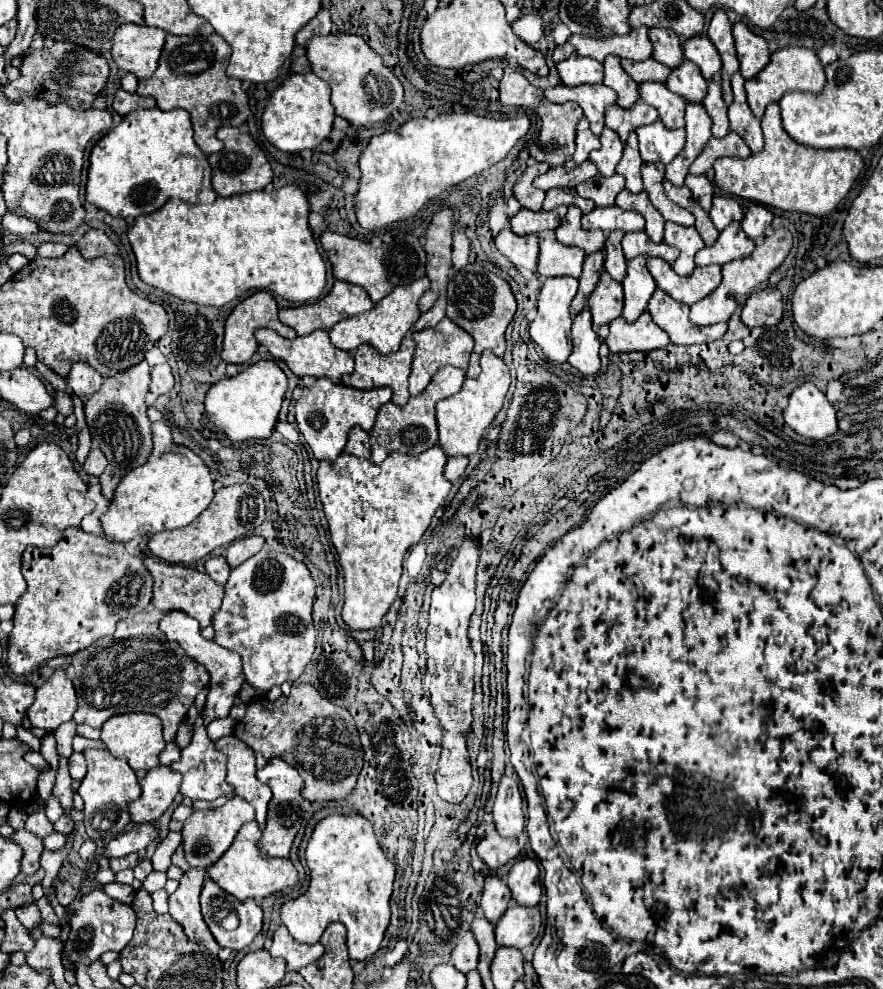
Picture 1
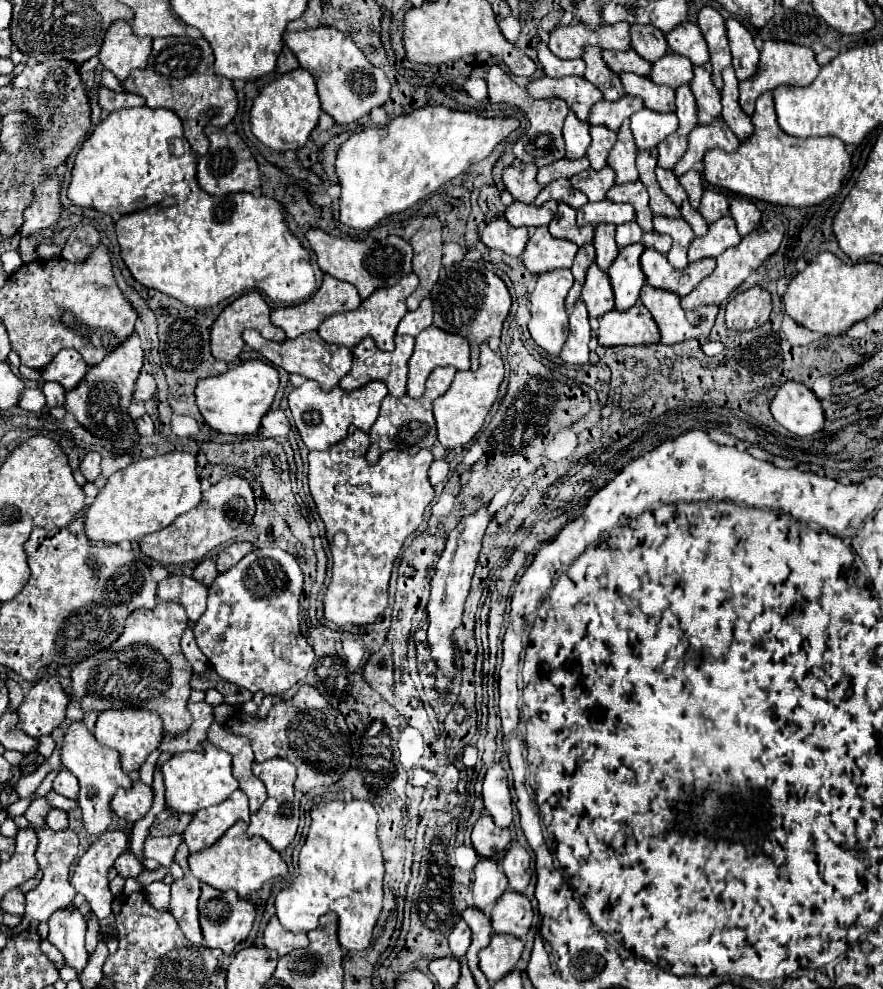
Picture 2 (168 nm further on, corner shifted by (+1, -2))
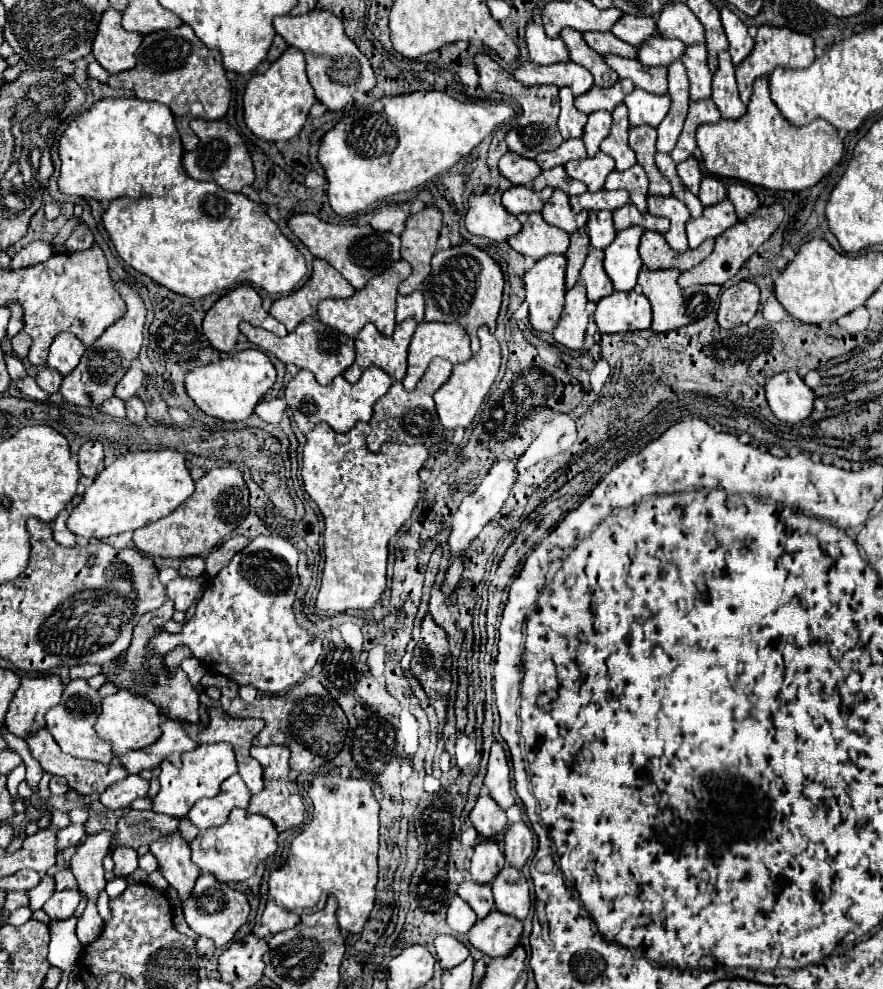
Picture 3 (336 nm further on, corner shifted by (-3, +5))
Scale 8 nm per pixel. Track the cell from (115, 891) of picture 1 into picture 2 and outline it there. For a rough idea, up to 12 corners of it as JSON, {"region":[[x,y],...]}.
{"region":[[121,830],[103,832],[79,858],[71,886],[97,918],[111,916],[107,872],[127,850]]}

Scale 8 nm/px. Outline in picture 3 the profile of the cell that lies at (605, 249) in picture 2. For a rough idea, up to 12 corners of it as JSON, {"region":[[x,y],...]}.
{"region":[[611,211],[589,213],[591,247],[607,249],[615,239]]}

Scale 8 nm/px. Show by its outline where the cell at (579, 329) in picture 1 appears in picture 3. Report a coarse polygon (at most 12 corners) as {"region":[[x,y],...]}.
{"region":[[583,285],[567,291],[553,331],[557,343],[583,349],[589,315]]}

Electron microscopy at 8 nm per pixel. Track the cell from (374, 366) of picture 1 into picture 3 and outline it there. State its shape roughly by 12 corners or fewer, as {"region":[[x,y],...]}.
{"region":[[397,323],[393,337],[367,325],[355,337],[355,363],[343,373],[357,383],[369,367],[395,381],[407,373],[417,323]]}

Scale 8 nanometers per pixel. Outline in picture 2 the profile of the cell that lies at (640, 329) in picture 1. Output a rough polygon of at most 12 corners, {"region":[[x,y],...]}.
{"region":[[643,304],[599,318],[601,346],[659,342]]}

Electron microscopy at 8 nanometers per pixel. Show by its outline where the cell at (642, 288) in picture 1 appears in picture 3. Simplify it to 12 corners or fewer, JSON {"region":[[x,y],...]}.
{"region":[[619,231],[605,249],[605,271],[615,291],[637,285],[643,231]]}

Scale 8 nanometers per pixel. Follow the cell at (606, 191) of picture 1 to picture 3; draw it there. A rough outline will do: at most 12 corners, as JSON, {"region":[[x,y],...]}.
{"region":[[597,153],[593,159],[569,161],[569,177],[601,191],[615,169],[613,157]]}

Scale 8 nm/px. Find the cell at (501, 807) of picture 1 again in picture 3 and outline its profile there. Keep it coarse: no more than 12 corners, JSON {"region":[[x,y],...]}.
{"region":[[493,743],[485,789],[503,809],[515,803],[511,773],[499,743]]}

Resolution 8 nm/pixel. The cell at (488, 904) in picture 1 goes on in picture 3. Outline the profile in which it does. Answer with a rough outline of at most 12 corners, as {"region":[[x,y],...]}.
{"region":[[495,839],[481,841],[471,857],[471,879],[491,885],[505,857]]}

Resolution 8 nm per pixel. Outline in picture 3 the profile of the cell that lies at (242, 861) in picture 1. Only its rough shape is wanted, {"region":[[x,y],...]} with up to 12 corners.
{"region":[[233,809],[199,831],[191,859],[221,883],[255,875],[279,849],[275,825]]}

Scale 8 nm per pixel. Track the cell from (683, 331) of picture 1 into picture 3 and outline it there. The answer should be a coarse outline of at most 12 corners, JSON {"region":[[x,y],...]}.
{"region":[[641,269],[655,333],[703,319],[719,285],[681,289],[677,269]]}

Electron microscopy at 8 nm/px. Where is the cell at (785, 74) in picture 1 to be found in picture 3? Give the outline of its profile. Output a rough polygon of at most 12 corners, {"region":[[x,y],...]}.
{"region":[[763,25],[737,67],[741,101],[757,77],[783,65],[807,69],[815,41],[789,27]]}

